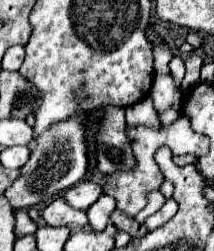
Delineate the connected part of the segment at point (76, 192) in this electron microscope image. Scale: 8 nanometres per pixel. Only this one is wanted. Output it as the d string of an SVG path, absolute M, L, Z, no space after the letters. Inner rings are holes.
M80 182L72 186L72 190L64 192L64 200L72 208L80 208L80 210L88 210L100 196L102 196L102 186L94 182Z

